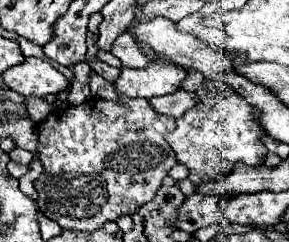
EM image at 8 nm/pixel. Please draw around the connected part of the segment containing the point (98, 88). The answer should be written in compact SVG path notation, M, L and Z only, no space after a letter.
M92 71L89 82L91 96L105 100L117 100L117 93L114 86L103 77Z

